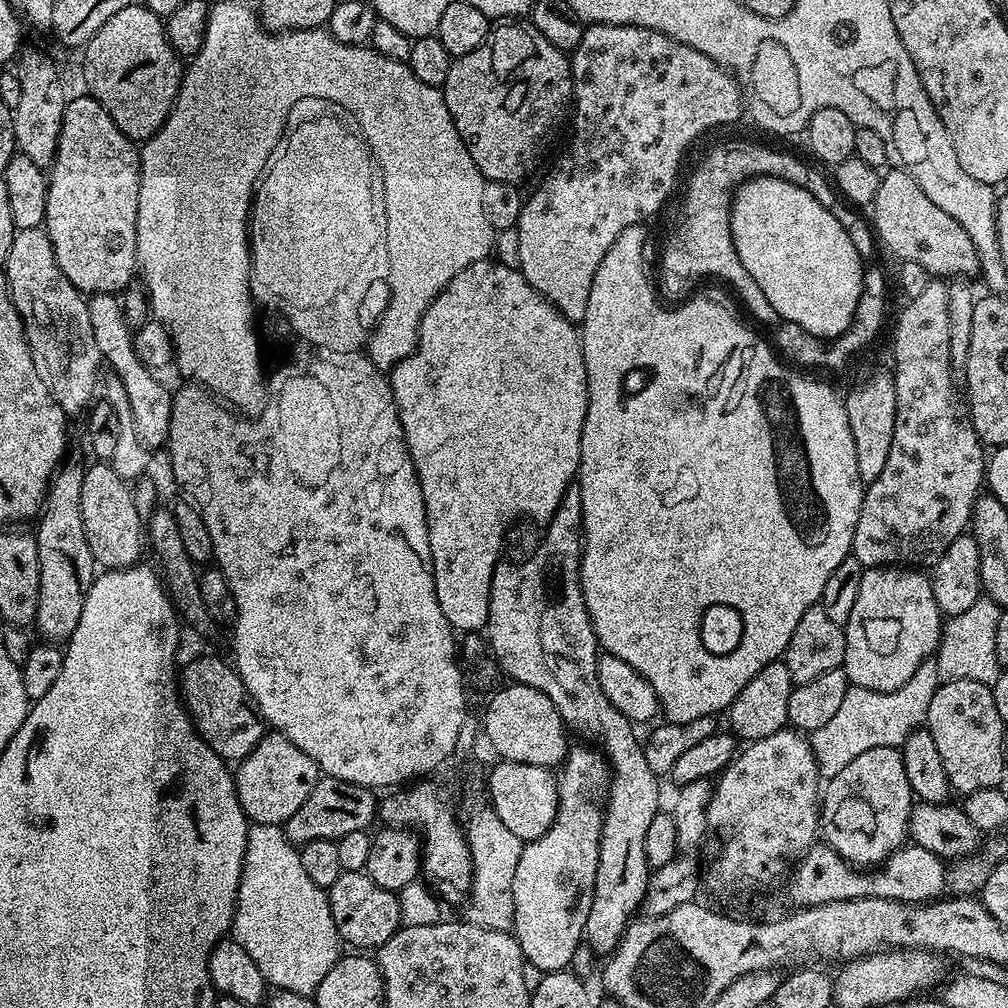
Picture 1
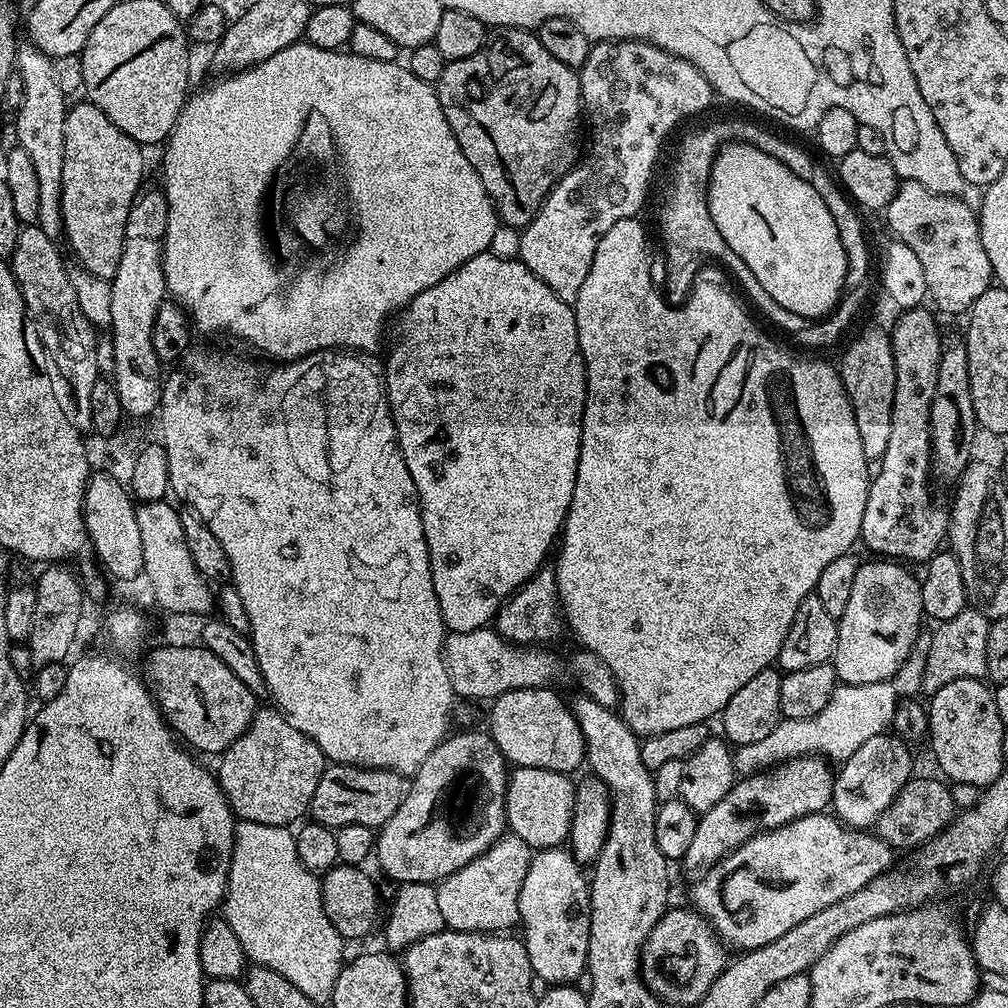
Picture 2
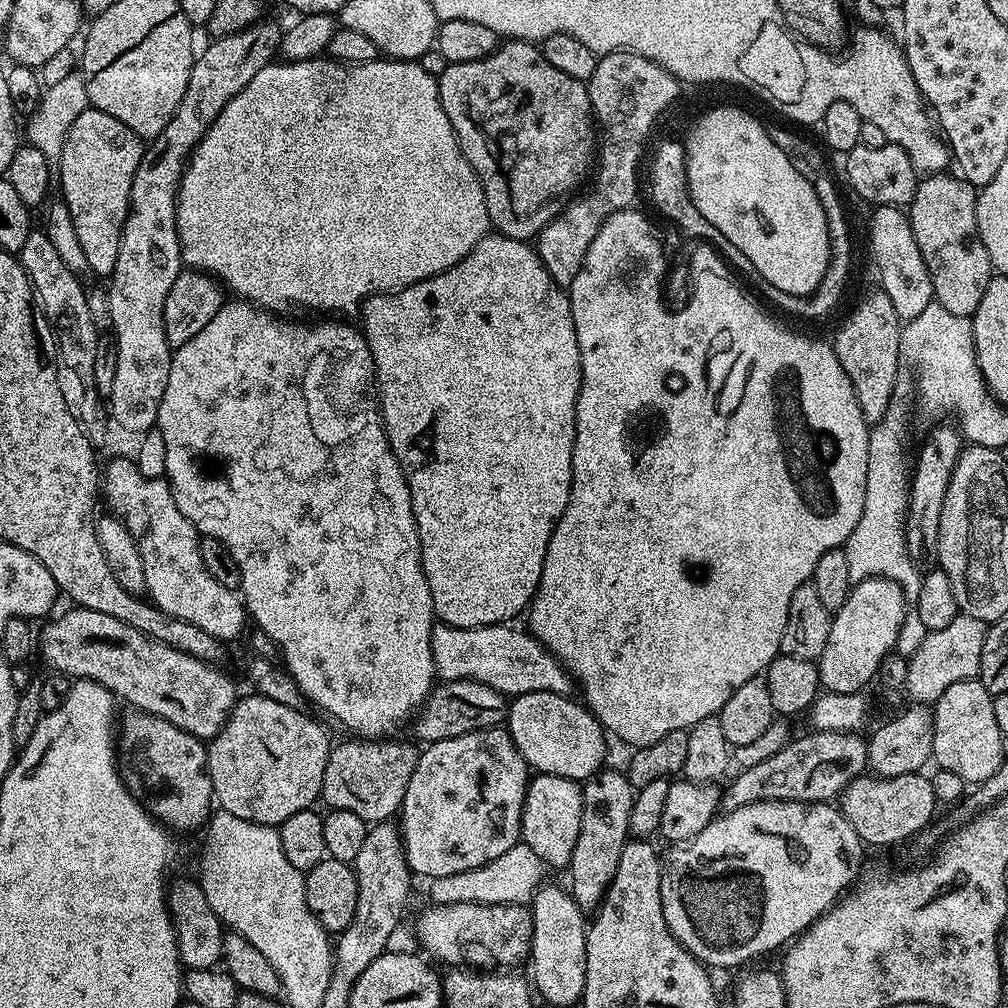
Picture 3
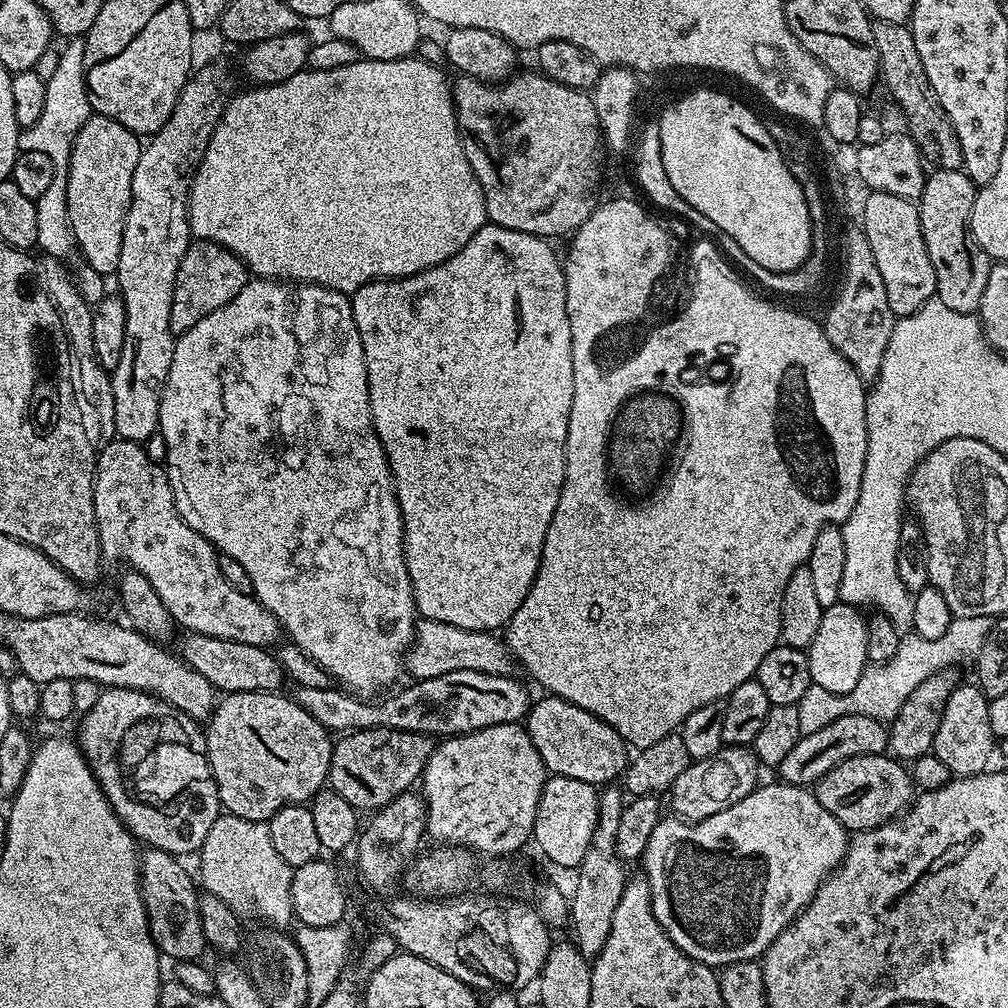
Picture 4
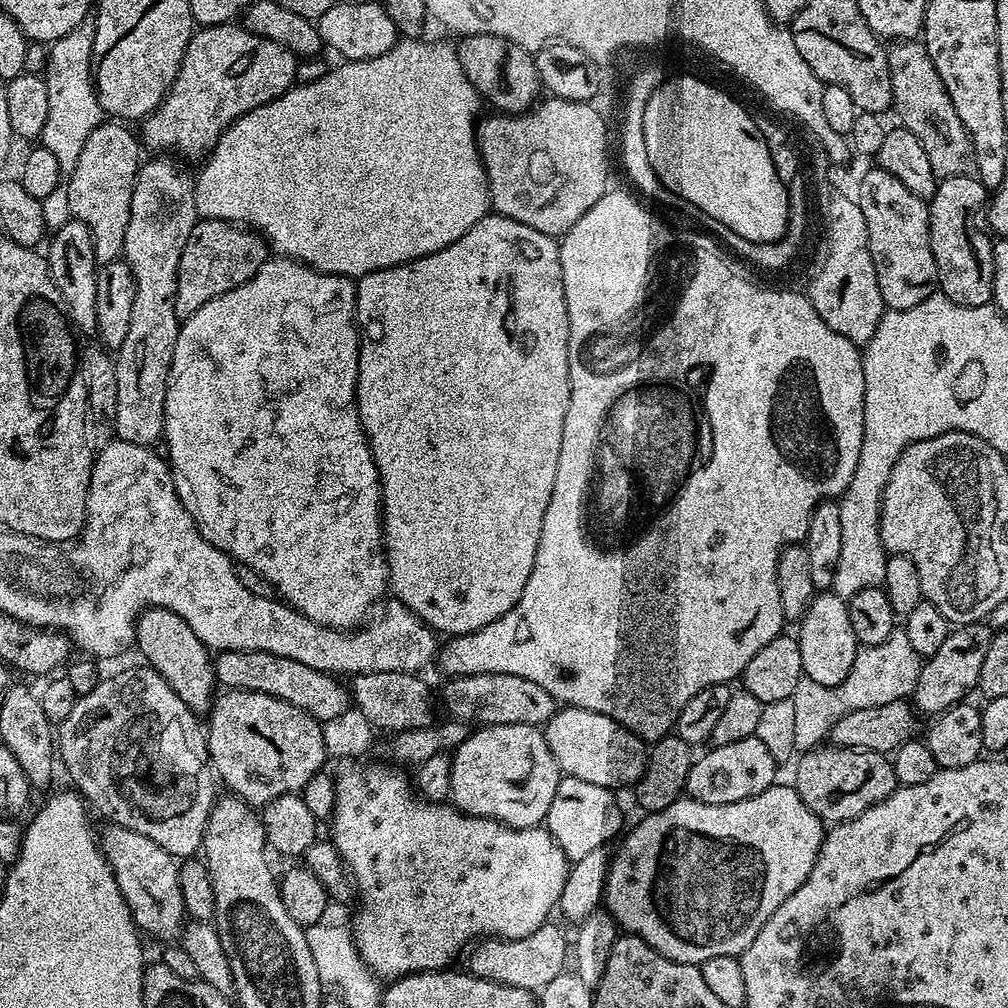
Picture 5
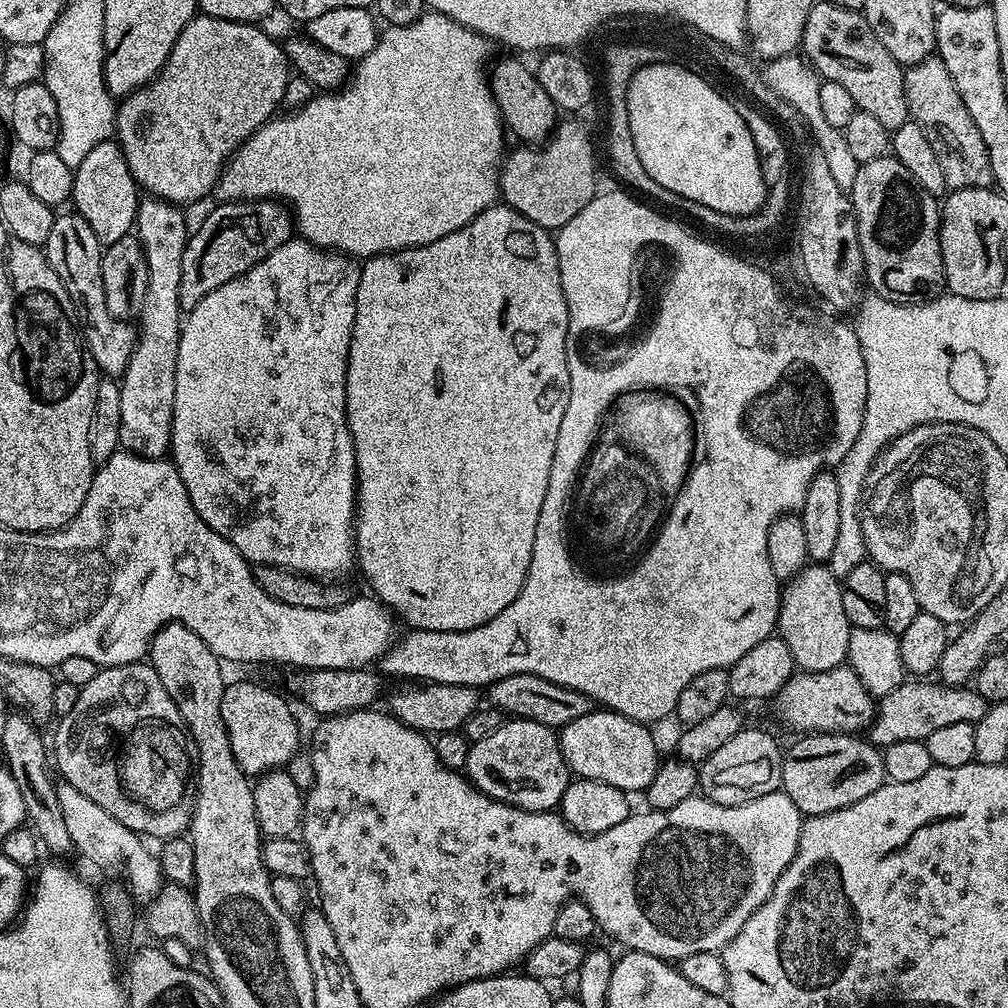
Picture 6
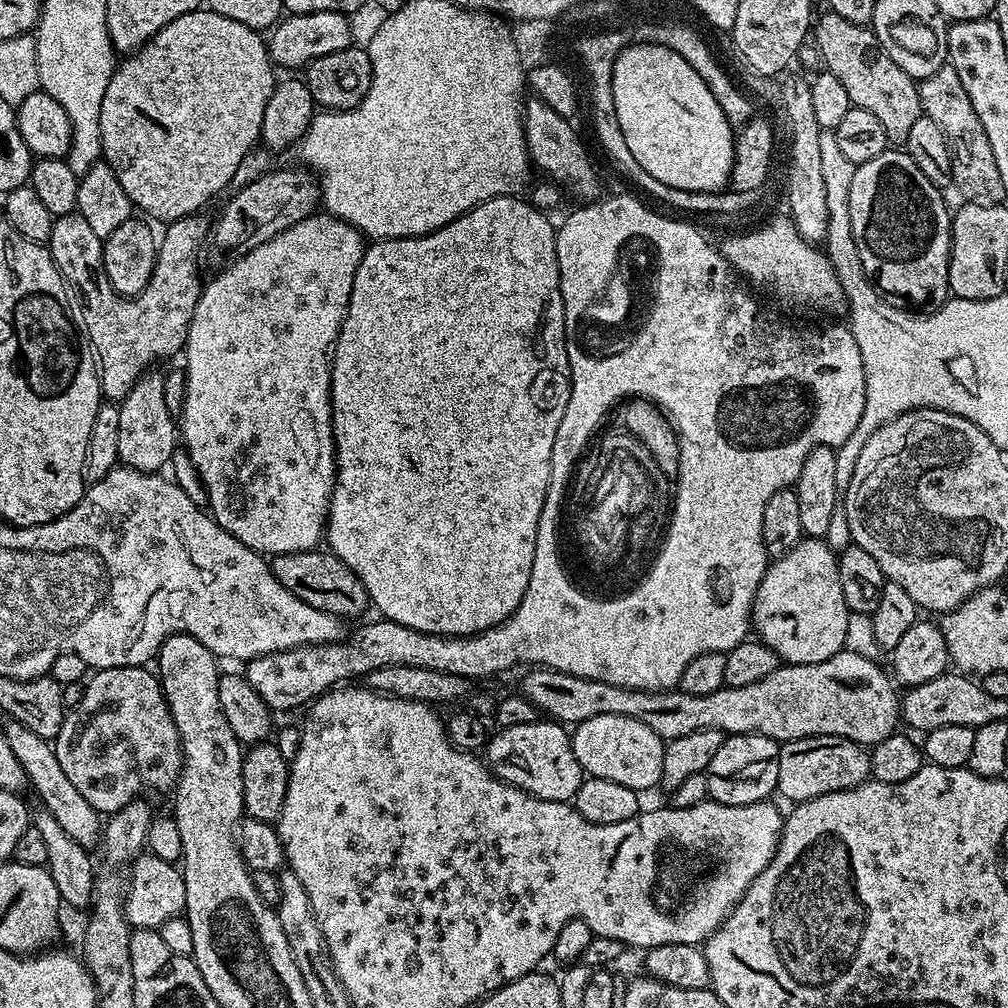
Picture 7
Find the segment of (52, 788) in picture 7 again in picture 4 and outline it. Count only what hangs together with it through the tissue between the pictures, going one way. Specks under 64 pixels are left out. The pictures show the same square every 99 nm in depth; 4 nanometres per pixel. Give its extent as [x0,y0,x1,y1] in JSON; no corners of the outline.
[140,848,206,962]

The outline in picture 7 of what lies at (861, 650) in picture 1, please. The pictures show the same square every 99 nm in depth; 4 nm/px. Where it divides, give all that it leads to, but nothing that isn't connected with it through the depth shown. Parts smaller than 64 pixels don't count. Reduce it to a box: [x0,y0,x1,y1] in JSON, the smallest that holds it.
[752,538,848,664]

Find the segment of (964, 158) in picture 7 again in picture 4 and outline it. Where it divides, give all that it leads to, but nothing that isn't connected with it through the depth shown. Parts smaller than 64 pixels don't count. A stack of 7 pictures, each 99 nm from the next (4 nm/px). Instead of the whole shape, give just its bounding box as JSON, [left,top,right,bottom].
[874,20,962,168]

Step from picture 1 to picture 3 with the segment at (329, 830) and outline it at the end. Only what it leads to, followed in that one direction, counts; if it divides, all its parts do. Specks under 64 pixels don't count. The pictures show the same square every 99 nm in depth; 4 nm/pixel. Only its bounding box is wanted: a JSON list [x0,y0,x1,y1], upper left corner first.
[320,738,420,822]

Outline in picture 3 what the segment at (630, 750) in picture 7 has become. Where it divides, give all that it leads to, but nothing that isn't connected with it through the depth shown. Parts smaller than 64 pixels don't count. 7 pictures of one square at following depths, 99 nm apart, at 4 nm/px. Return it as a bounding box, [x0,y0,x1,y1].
[506,692,608,782]

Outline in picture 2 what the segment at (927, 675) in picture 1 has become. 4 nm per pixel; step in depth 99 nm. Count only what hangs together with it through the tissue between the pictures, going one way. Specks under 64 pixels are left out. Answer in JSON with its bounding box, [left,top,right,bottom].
[733,630,932,777]

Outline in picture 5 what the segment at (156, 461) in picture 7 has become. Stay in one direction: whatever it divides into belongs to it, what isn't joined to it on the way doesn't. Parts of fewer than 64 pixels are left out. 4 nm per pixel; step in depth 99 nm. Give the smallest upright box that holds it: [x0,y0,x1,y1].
[115,158,196,445]

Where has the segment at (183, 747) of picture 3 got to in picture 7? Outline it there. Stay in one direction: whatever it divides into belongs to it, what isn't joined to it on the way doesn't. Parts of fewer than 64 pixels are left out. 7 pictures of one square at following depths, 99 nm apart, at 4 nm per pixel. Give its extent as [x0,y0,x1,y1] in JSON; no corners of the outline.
[55,666,180,814]

